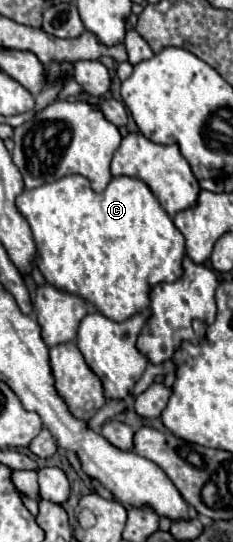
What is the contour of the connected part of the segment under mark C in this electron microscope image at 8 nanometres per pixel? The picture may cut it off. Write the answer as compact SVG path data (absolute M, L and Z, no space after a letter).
M69 175L29 191L25 189L17 197L17 209L31 227L39 253L37 267L45 281L61 291L83 297L111 321L125 321L149 309L151 289L159 283L173 283L183 275L181 259L185 255L185 239L151 189L137 177L113 177L103 193L95 193L85 177Z

